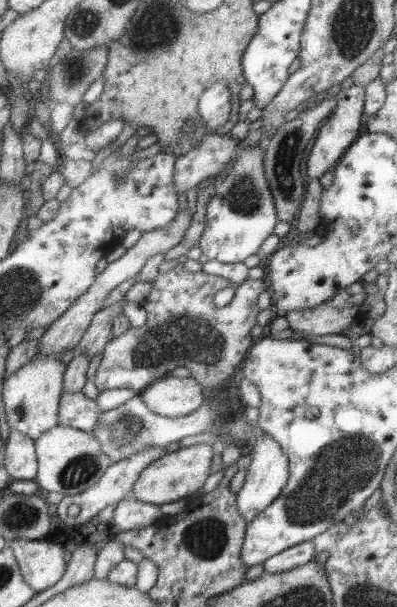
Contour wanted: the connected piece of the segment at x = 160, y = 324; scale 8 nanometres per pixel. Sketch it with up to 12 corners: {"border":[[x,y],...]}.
{"border":[[156,275],[147,314],[104,345],[99,391],[139,394],[184,366],[223,388],[254,341],[266,281]]}

